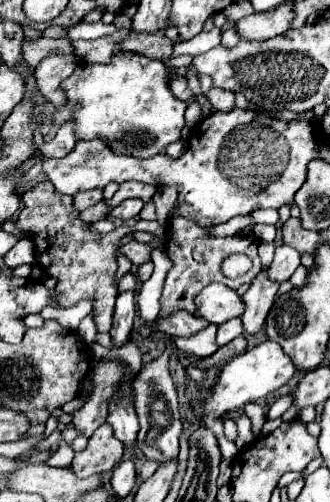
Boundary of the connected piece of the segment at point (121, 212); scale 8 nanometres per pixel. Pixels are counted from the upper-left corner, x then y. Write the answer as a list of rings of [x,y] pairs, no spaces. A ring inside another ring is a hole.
[[[132,198],[132,200],[124,200],[122,204],[118,204],[116,208],[112,208],[110,210],[110,214],[108,214],[108,218],[112,218],[112,220],[130,220],[130,218],[134,218],[140,210],[142,210],[142,206],[144,206],[144,202],[142,200],[136,200],[136,198]]]

